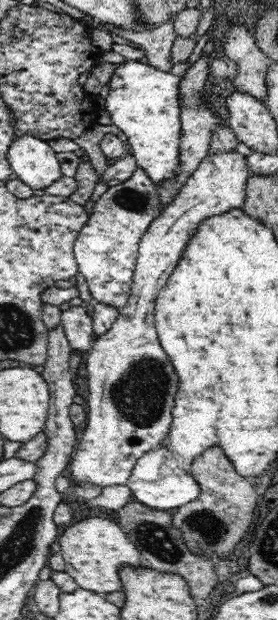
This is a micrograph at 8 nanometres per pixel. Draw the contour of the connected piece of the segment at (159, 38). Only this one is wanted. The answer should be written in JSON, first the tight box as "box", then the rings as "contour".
{"box":[106,17,177,72],"contour":[[[174,17],[161,24],[159,29],[149,30],[149,32],[120,32],[117,27],[106,26],[110,31],[122,36],[142,46],[144,54],[152,67],[155,67],[161,72],[170,72],[173,68],[173,61],[171,61],[171,49],[177,37],[174,30]]]}

